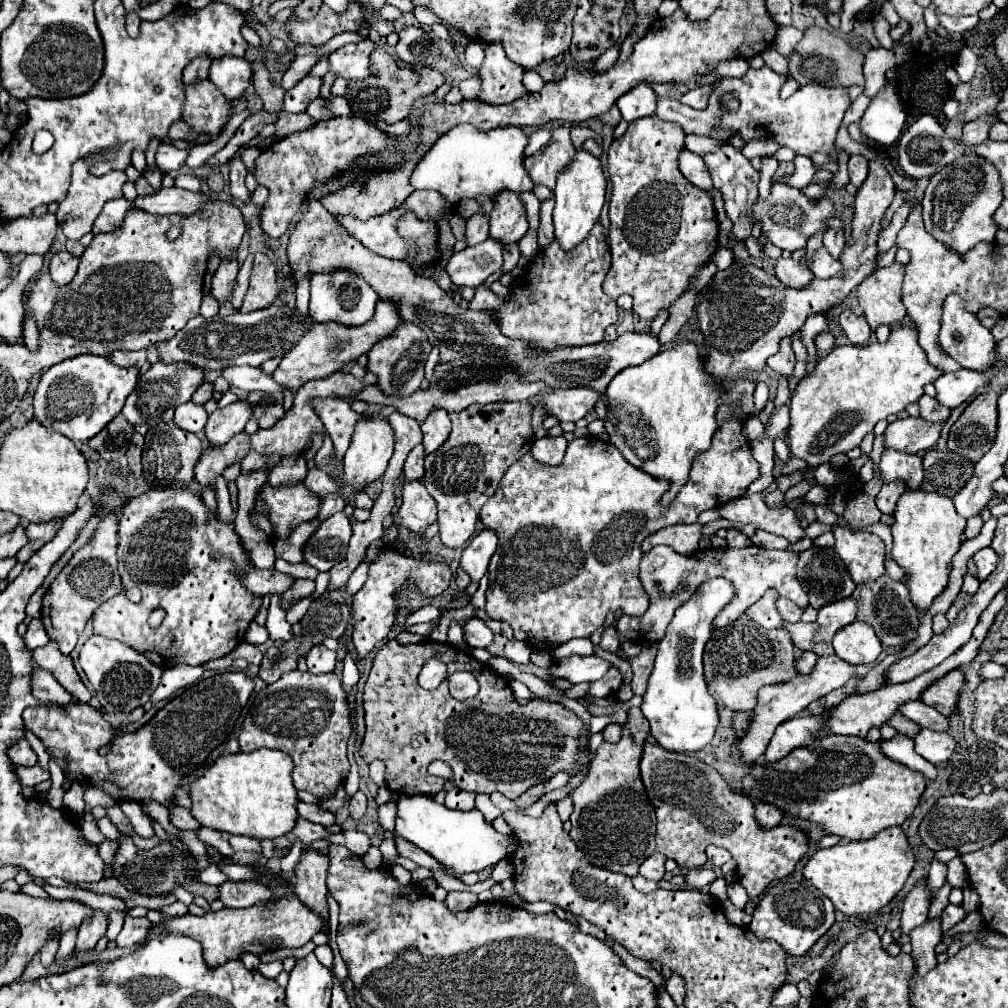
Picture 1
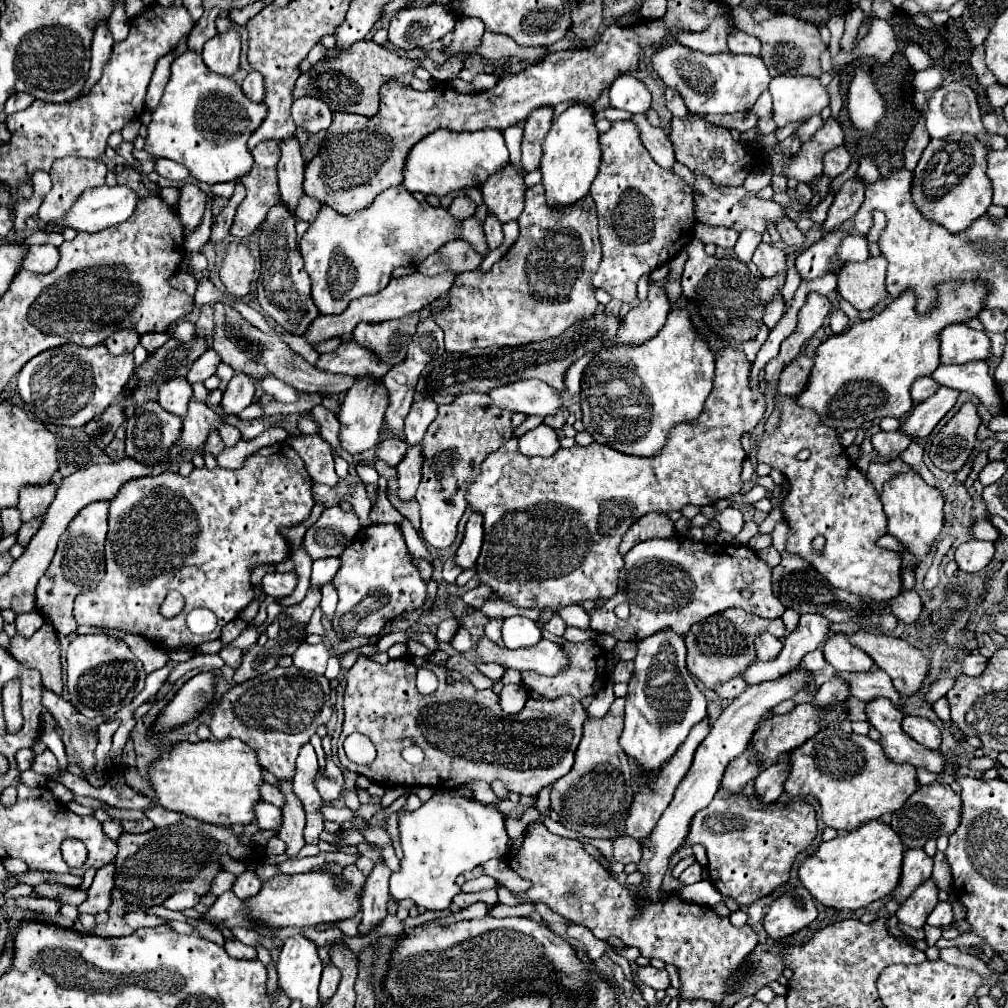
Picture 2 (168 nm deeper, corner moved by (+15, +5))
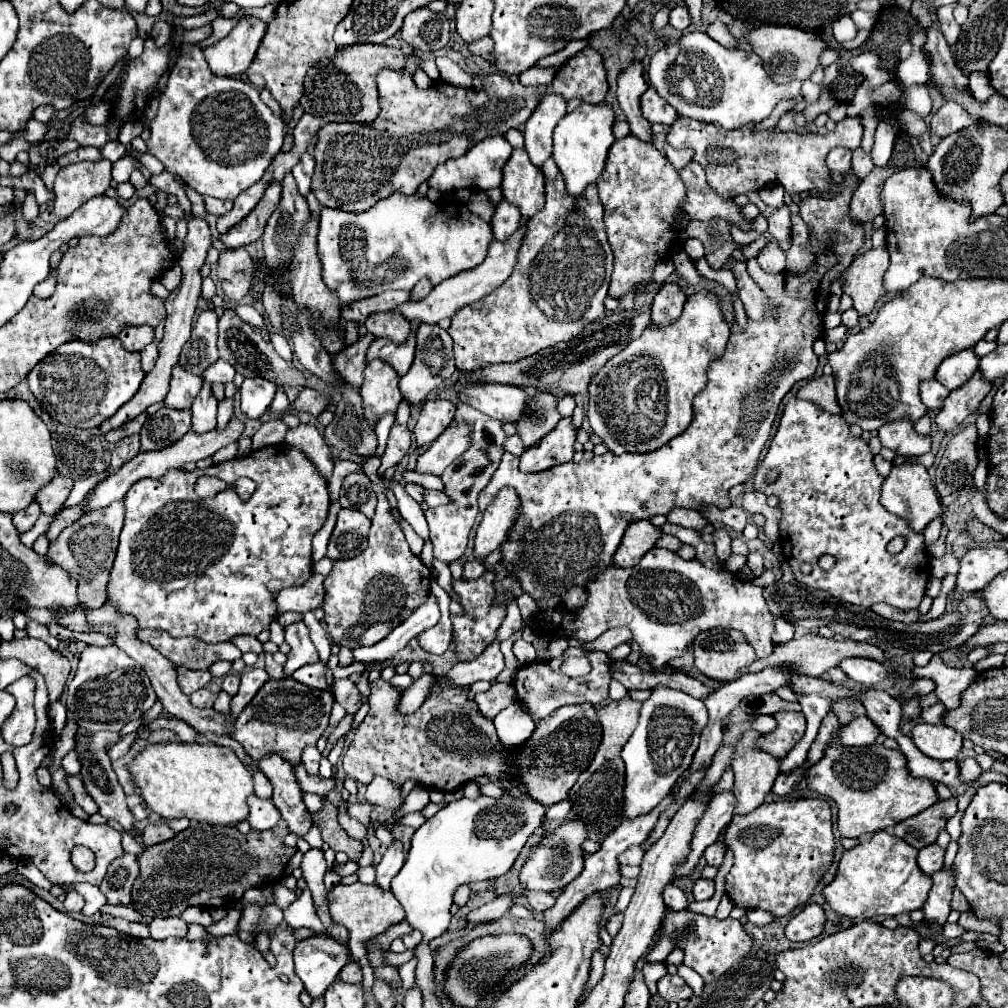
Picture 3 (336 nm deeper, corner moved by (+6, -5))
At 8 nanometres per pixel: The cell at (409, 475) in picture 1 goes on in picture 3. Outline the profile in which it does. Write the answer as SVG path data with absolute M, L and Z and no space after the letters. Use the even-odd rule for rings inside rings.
M395 423L391 427L391 433L389 433L389 439L387 439L387 449L381 457L381 467L379 471L385 471L393 465L397 465L409 451L409 445L411 445L411 433L405 425L399 425Z

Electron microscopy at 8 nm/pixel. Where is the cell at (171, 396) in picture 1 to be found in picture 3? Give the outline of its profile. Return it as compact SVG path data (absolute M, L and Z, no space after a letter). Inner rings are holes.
M203 309L197 315L197 321L193 325L191 337L185 343L181 351L181 365L195 373L203 375L203 371L219 359L217 353L217 313L213 309Z

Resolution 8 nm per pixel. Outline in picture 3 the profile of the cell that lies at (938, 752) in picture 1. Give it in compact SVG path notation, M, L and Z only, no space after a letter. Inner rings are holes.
M917 723L913 727L913 743L923 755L937 761L949 761L959 757L963 737L947 725Z

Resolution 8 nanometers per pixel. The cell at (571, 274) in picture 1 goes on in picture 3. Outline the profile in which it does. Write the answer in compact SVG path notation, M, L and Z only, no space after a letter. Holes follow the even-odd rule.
M559 173L553 181L547 181L545 207L527 223L527 235L513 275L497 287L497 291L491 291L485 299L461 307L457 315L453 315L449 335L453 339L457 369L475 371L497 363L513 363L559 341L573 339L585 325L603 317L603 299L607 297L611 271L613 253L605 235L603 205L597 197L597 187L589 185L583 195L573 197L565 191L565 181Z

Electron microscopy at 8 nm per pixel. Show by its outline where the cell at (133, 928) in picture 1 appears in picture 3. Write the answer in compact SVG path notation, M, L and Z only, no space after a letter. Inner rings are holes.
M179 917L169 919L153 919L149 923L151 937L153 939L167 939L167 937L185 937L187 935L187 923Z

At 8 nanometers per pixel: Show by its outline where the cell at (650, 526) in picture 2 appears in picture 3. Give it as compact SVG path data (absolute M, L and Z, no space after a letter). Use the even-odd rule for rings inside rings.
M637 521L631 523L625 529L625 535L621 539L621 547L617 549L617 555L613 555L613 563L619 567L633 567L639 563L639 559L655 545L655 541L661 537L661 531L649 523L649 521Z

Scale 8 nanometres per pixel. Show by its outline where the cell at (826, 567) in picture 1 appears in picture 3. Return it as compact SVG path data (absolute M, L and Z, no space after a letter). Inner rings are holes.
M783 563L783 577L765 587L765 601L769 605L769 611L775 617L781 617L789 621L791 625L801 625L805 629L817 629L817 627L831 627L835 633L853 639L853 641L863 641L881 647L885 653L893 657L901 657L907 653L917 653L921 649L929 649L931 653L943 653L947 649L957 649L961 647L971 635L977 633L977 629L983 625L983 619L989 615L985 603L981 601L979 595L967 595L961 599L959 607L953 613L945 613L937 619L929 619L925 623L897 623L883 619L879 615L873 615L871 609L851 605L851 603L841 603L839 599L833 599L833 595L827 595L825 591L817 591L811 587L805 587L803 583L797 583L793 579L793 573L787 563Z

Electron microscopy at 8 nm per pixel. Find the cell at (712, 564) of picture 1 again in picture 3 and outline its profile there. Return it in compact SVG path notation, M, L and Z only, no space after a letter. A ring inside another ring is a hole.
M653 549L653 551L647 551L641 557L641 561L633 567L617 567L617 565L609 567L609 571L601 573L601 579L597 579L597 583L591 583L585 589L587 589L587 603L579 609L553 607L553 609L539 611L535 621L537 631L549 639L565 637L565 639L577 639L579 643L589 643L589 641L595 641L599 635L603 635L609 627L627 625L641 647L643 659L647 659L649 655L653 657L653 661L649 663L655 669L661 669L671 659L681 657L701 631L709 631L715 627L741 631L745 635L745 641L757 651L757 657L767 657L773 653L771 633L773 633L775 617L767 609L767 603L763 599L763 587L755 585L755 581L741 581L735 573L729 573L725 569L715 571L715 569L703 567L697 559L685 561L673 551Z

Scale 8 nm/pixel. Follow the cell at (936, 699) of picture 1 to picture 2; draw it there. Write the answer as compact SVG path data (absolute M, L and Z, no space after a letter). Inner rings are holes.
M858 631L856 635L850 635L848 639L850 639L852 645L864 649L874 659L874 663L890 675L896 691L902 697L910 697L922 687L922 683L924 683L924 679L930 671L930 659L920 649L912 647L908 641L898 639L898 637L890 637L890 635L872 635L872 633L866 633L866 631Z

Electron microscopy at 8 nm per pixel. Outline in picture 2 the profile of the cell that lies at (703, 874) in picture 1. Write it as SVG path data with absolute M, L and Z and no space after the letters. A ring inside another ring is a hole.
M696 861L696 863L692 863L692 865L680 875L680 883L682 883L682 885L692 885L692 883L696 883L696 881L702 879L700 873L702 873L702 867L700 867L700 863Z

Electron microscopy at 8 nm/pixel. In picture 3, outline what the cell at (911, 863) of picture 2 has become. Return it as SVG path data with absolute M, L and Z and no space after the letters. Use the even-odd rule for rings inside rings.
M931 843L929 847L919 849L917 863L919 863L923 873L931 875L931 873L935 873L935 871L939 871L943 867L943 855L945 855L945 849L939 847L937 843Z

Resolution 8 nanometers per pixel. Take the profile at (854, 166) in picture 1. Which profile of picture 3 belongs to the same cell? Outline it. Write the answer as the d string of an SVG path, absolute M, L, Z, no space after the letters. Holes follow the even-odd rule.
M835 147L833 151L829 151L827 167L845 175L851 169L851 151L845 151L845 147Z

